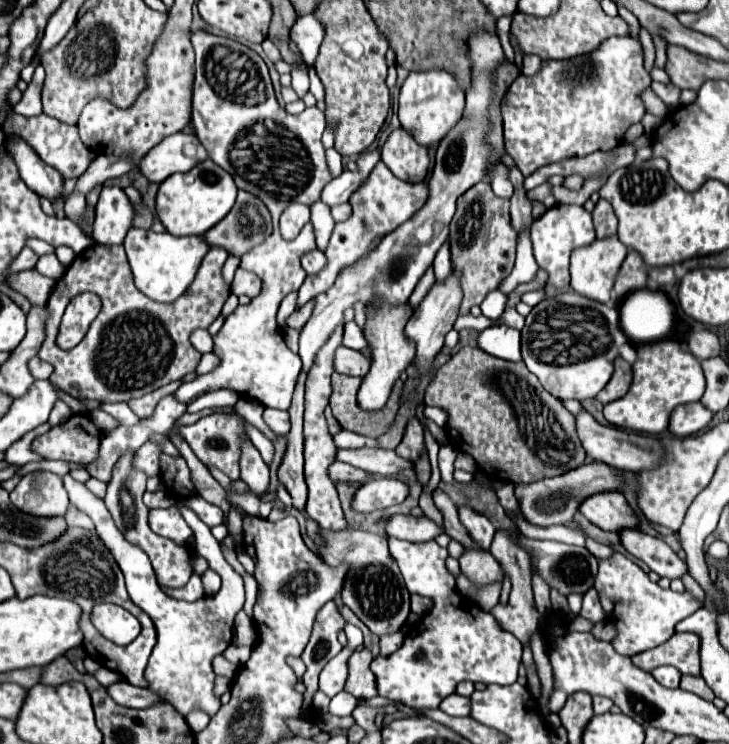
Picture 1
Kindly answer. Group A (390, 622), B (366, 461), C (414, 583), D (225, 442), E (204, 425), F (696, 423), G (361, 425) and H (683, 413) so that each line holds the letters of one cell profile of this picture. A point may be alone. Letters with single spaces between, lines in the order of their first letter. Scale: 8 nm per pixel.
A
B
C
D E
F H
G

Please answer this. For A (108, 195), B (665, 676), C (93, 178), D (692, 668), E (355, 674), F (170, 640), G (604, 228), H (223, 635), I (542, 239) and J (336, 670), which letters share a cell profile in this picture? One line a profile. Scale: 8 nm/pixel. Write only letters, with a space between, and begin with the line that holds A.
A
B
C
D
E
F H
G
I
J

